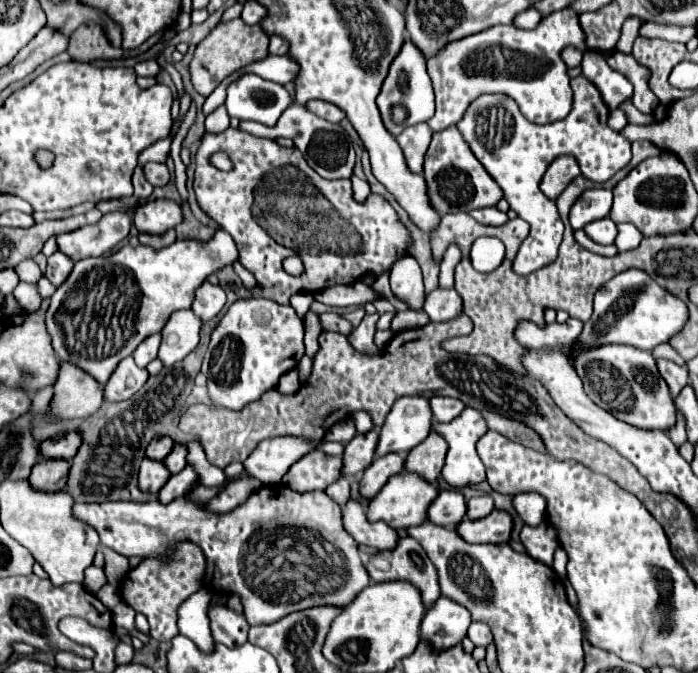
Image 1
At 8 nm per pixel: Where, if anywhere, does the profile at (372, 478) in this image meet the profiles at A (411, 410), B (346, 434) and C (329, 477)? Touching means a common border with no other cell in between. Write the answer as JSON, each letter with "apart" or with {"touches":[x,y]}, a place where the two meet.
{"A":{"touches":[391,453]},"B":"apart","C":"apart"}

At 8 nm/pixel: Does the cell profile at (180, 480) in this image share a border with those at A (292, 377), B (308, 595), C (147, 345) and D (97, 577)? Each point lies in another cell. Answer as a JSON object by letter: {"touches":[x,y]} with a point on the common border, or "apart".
{"A":"apart","B":{"touches":[170,501]},"C":"apart","D":"apart"}

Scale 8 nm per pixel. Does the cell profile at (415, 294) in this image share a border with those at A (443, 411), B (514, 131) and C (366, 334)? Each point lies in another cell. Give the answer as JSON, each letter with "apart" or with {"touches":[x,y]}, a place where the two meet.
{"A":"apart","B":"apart","C":"apart"}

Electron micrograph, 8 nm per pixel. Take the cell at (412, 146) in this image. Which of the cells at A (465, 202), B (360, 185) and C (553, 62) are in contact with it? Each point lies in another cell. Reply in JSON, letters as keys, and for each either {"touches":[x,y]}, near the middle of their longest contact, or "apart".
{"A":{"touches":[425,153]},"B":"apart","C":{"touches":[430,127]}}

